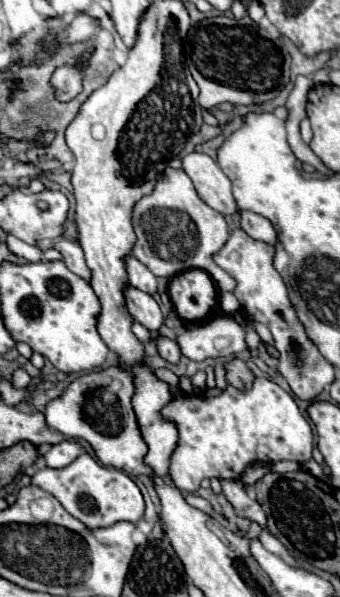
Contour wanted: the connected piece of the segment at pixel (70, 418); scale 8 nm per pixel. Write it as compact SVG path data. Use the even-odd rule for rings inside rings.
M107 367L103 371L93 371L77 377L57 399L49 401L45 407L47 427L55 429L67 437L87 441L97 459L103 465L111 465L127 475L151 475L151 469L143 463L147 453L147 445L141 439L135 411L131 407L133 397L133 377L121 367ZM117 379L121 381L121 389L117 393L109 393L109 383Z

